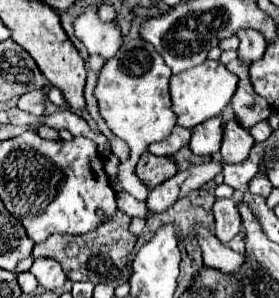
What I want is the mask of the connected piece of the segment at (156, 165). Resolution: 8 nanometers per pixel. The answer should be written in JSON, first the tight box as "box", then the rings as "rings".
{"box":[136,153,176,189],"rings":[[[142,153],[142,157],[136,163],[136,175],[146,187],[154,189],[162,181],[176,175],[176,165],[168,157],[156,157],[150,153]]]}

